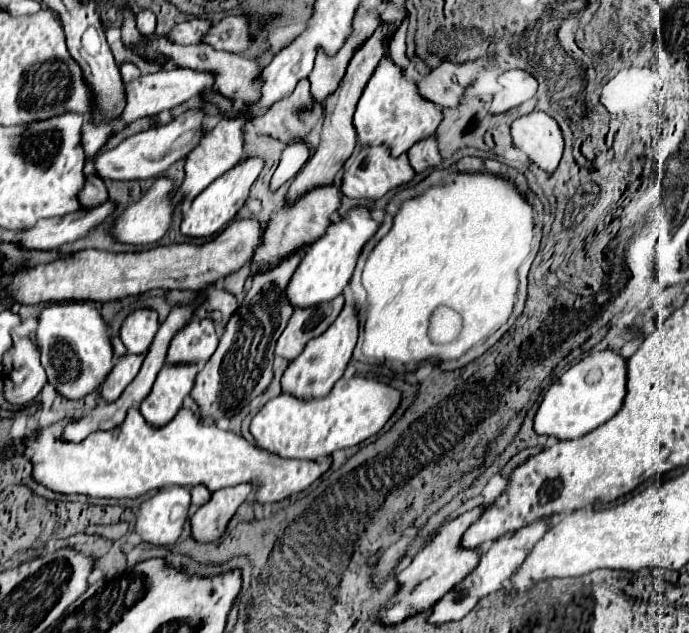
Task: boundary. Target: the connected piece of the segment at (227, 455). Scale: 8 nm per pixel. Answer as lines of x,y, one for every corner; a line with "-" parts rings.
129,408
127,418
117,428
97,430
83,442
65,442
61,438
69,422
77,422
77,416
65,416
49,426
39,428
33,440
29,436
23,438
23,446
31,450
33,480
61,494
137,498
149,490
165,486
207,484
207,488
215,492
225,486
253,482
259,486
255,500
267,504
305,490
331,466
331,458
309,462
285,460
277,458
277,454
265,454
265,450
247,442
241,434
221,430
215,424
205,424
189,408
181,408
175,418
161,428
147,424
139,408

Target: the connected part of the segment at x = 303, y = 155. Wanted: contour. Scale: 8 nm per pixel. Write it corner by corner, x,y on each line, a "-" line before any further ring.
293,142
285,148
283,156
281,156
281,162
271,178
271,188
277,190
283,182
287,182
289,178
293,178
301,168
303,164
309,160
309,150
303,142

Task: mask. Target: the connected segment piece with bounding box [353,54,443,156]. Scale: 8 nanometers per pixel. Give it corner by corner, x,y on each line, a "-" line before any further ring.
387,54
369,78
357,110
355,110
355,130
359,136
359,144
385,144
389,146
393,156
407,152
417,140
435,134
443,114
439,106
433,106
427,98
417,94
417,82
407,80
407,72
403,66
395,64
391,54

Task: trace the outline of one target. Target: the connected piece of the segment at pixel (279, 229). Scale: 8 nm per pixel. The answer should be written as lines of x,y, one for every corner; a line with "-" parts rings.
321,186
301,196
297,202
289,206
281,206
273,210
273,218
261,224
261,246
257,246
253,256
253,268
275,266
281,258
295,252
299,246
307,246
327,230
331,222
331,214
339,208
339,186

